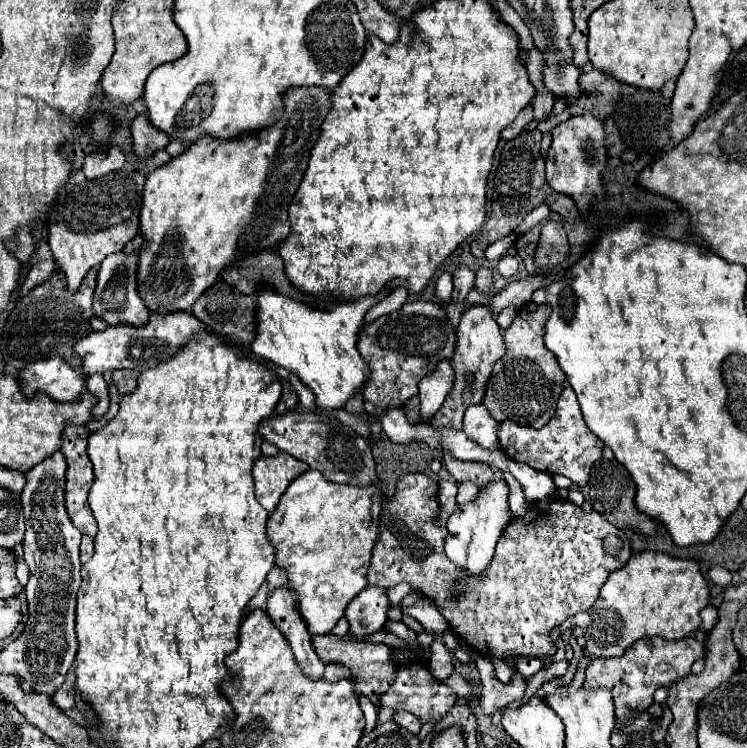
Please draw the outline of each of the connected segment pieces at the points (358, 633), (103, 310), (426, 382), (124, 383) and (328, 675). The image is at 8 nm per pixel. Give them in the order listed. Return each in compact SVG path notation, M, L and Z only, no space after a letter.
M365 586L345 608L345 618L349 622L349 632L355 640L365 640L373 632L381 630L387 622L389 598L385 588Z
M115 252L113 256L107 256L99 268L97 276L97 288L93 296L93 312L97 318L105 320L109 326L115 324L129 324L129 326L145 326L149 320L149 310L143 304L143 300L137 294L137 258L139 254L123 254Z
M441 360L439 366L419 382L421 418L429 420L443 406L447 394L453 388L453 368L449 360Z
M115 370L111 374L111 378L113 378L113 384L117 386L117 392L121 396L125 396L125 394L129 394L129 392L135 390L139 372L135 372L135 370Z
M327 664L327 668L325 668L325 680L327 682L339 682L339 680L343 680L343 678L349 678L351 674L349 674L349 670L347 668L341 668L341 664Z

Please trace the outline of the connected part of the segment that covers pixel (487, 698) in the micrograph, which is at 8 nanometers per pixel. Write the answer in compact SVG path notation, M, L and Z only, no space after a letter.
M478 668L481 686L481 710L485 716L491 716L499 708L505 708L513 700L521 698L527 684L521 674L515 674L515 678L509 684L503 684L497 680L494 670L491 668Z

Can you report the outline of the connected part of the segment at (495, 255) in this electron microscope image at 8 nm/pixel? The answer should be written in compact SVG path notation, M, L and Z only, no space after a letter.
M511 232L509 236L505 236L505 238L489 244L489 246L485 248L485 258L489 258L489 260L499 260L501 256L507 254L507 250L515 244L515 240L517 240L517 234Z

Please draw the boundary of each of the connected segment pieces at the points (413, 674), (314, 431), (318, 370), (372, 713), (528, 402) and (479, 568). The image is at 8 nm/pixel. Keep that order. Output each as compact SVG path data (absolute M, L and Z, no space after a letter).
M403 664L403 668L399 668L399 676L395 676L395 684L387 692L383 692L379 700L381 706L389 706L395 712L407 710L421 722L439 722L453 708L457 696L449 686L435 680L427 668L419 668L419 664Z
M287 412L285 416L267 418L261 422L259 432L281 452L303 460L311 470L319 470L331 482L343 482L351 486L379 484L379 478L375 474L375 460L367 440L339 422L323 420L317 412Z
M263 288L263 290L257 292L257 324L259 324L259 326L257 326L257 338L255 338L255 342L251 344L251 350L253 350L253 354L257 354L259 358L265 358L265 360L269 360L269 362L273 362L273 364L289 370L289 372L295 374L307 388L311 388L311 392L315 394L315 404L317 404L317 408L321 408L321 410L339 410L339 408L343 408L343 406L347 404L347 400L351 400L355 394L359 394L359 392L363 390L363 384L367 382L367 372L369 372L369 368L367 368L365 360L359 356L359 350L357 350L357 332L359 332L359 328L361 328L361 324L363 324L365 312L367 312L371 306L375 306L379 300L383 300L389 292L391 292L391 290L379 292L379 296L365 296L363 300L357 300L357 302L353 302L353 304L339 304L339 306L333 308L333 310L315 310L315 308L303 304L303 302L295 302L295 300L291 300L291 298L285 298L285 296L277 294L277 292L273 292L271 288Z
M361 696L361 698L359 698L359 706L361 706L361 710L363 710L363 714L365 714L365 720L367 720L365 732L369 732L369 730L375 726L375 720L377 720L377 708L375 708L375 704L373 704L367 696Z
M527 302L525 306L519 308L519 314L513 320L513 324L503 332L507 352L493 366L493 374L489 378L483 400L489 414L499 422L513 420L519 426L541 428L555 414L555 406L563 390L565 374L561 372L555 354L551 354L543 344L545 322L549 314L551 314L549 304Z
M493 480L485 488L479 490L477 498L467 504L457 504L455 512L447 520L449 536L445 540L445 554L451 562L459 564L463 570L479 576L485 572L491 556L495 552L495 544L499 534L513 518L509 510L509 484L505 480Z

